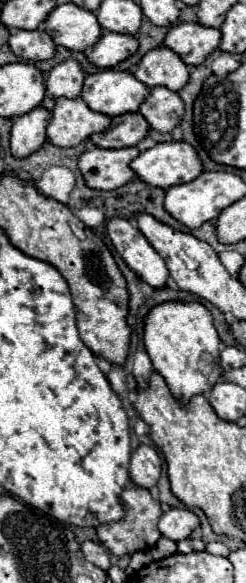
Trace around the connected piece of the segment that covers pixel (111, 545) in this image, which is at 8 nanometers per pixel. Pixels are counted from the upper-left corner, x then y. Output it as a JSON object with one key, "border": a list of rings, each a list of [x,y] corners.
{"border":[[[130,486],[126,490],[120,492],[120,502],[124,506],[124,518],[116,520],[116,522],[106,522],[100,524],[96,528],[100,542],[116,556],[124,556],[124,554],[134,554],[140,550],[152,550],[154,544],[162,538],[162,534],[158,532],[158,520],[162,516],[160,510],[160,502],[152,498],[150,490],[146,488],[138,488],[138,486]]]}

